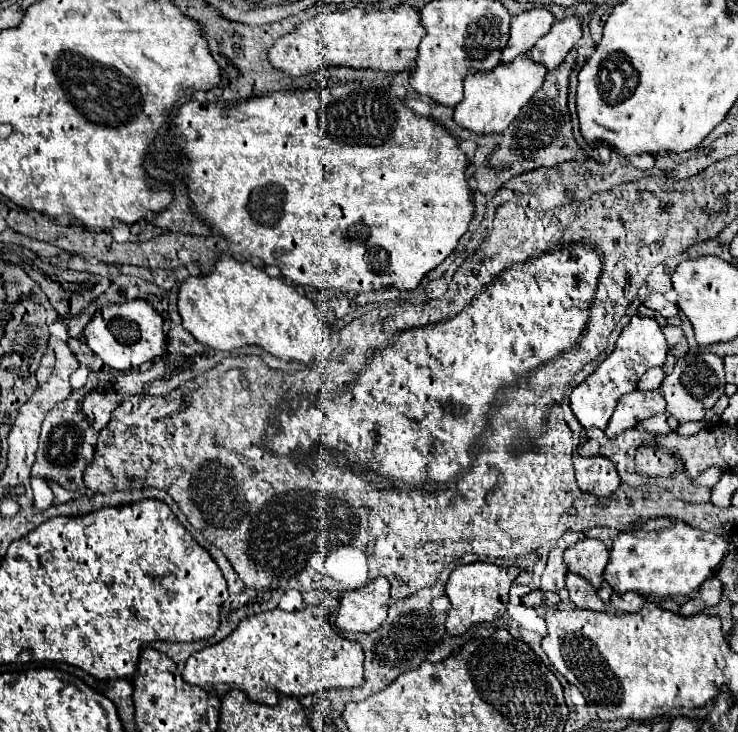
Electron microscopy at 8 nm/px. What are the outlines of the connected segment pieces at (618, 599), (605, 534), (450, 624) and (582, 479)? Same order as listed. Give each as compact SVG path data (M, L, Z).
M624 593L624 595L612 595L610 605L618 613L636 613L646 603L646 597L640 597L640 593Z
M592 527L592 529L588 529L588 531L586 531L586 537L600 539L600 541L610 549L618 533L620 533L618 529L610 529L610 527Z
M470 563L460 565L450 573L450 579L446 583L446 597L452 603L452 609L448 611L446 619L446 631L450 635L464 635L472 625L494 621L506 613L508 605L508 589L518 577L516 567L498 567L492 563Z
M574 457L574 471L580 491L592 493L596 497L608 497L620 485L616 469L604 457Z

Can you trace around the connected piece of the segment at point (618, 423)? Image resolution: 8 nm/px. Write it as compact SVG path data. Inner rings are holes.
M632 391L628 397L620 397L616 405L616 413L612 415L612 421L604 429L608 437L616 437L626 429L636 427L644 419L650 419L658 413L666 413L666 401L660 395L660 391Z

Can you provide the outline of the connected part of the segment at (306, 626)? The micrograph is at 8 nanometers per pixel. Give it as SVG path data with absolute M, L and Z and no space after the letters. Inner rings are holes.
M304 607L290 613L274 609L246 617L224 641L192 653L182 679L218 697L238 689L264 705L274 705L280 695L300 699L332 687L360 687L364 683L362 647L358 641L340 637L326 617L324 607Z

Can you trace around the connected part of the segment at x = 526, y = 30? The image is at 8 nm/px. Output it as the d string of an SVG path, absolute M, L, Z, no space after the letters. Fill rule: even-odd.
M536 7L522 15L512 17L510 39L508 39L506 47L502 49L500 61L510 63L514 57L528 53L536 45L536 41L550 31L552 23L554 23L554 17L544 7Z

